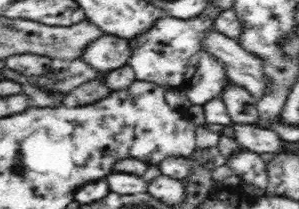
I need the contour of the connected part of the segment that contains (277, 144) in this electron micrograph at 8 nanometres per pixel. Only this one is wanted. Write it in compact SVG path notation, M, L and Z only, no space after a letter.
M233 123L233 138L242 148L256 153L271 152L280 153L282 149L282 138L277 132L270 128L259 127L259 125L248 125Z

